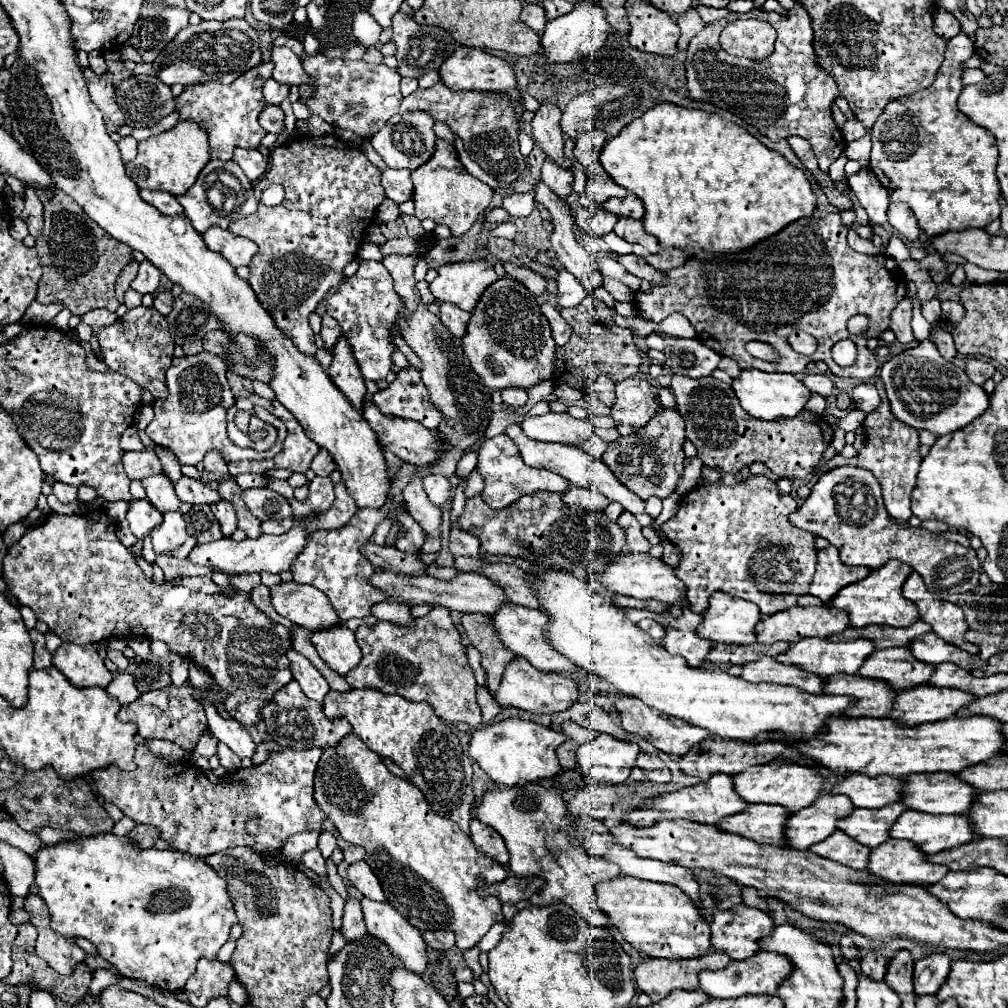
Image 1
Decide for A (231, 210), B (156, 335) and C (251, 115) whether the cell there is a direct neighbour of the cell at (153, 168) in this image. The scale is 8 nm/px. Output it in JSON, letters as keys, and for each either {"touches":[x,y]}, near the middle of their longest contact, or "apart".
{"A":{"touches":[195,179]},"B":"apart","C":{"touches":[204,133]}}

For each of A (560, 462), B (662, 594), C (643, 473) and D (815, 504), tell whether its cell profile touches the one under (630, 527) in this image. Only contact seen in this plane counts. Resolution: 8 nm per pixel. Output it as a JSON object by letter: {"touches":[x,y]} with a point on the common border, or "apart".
{"A":{"touches":[634,517]},"B":{"touches":[639,552]},"C":"apart","D":"apart"}

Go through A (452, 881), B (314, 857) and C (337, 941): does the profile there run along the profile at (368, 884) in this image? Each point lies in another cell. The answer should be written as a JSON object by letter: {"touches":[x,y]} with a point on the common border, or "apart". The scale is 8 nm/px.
{"A":{"touches":[376,878]},"B":"apart","C":"apart"}

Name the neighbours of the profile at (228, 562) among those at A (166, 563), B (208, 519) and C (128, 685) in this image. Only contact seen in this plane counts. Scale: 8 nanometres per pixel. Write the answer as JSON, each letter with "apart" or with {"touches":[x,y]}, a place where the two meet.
{"A":{"touches":[200,564]},"B":{"touches":[211,541]},"C":"apart"}

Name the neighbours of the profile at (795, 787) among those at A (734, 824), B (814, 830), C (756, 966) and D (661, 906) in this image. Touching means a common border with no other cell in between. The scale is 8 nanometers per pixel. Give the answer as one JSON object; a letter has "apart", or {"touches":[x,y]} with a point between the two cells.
{"A":{"touches":[770,804]},"B":{"touches":[805,806]},"C":"apart","D":"apart"}

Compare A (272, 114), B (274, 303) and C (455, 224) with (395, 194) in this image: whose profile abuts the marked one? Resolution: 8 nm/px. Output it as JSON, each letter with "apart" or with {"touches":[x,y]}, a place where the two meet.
{"A":"apart","B":{"touches":[382,186]},"C":{"touches":[412,184]}}

